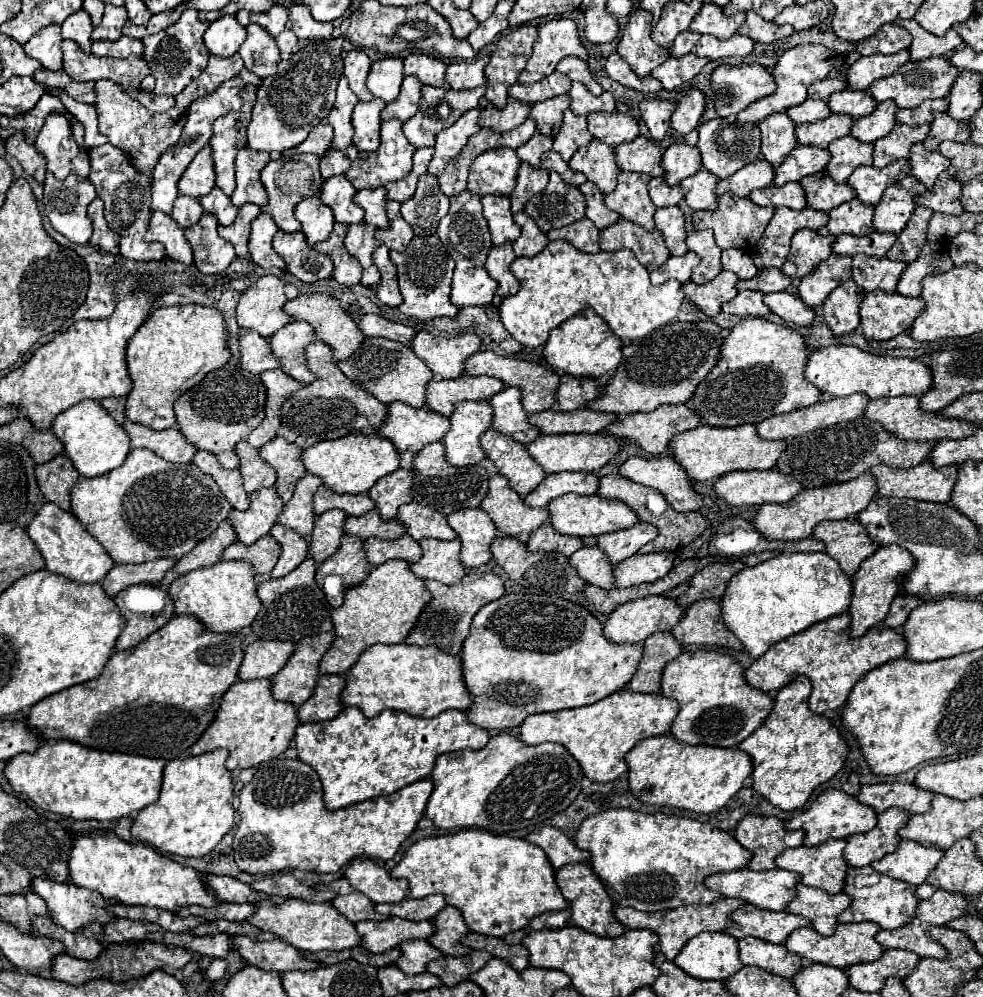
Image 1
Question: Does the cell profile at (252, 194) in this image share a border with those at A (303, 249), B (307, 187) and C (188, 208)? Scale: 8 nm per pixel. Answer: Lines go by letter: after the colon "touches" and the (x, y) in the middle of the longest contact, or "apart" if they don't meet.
A: apart
B: touches (263, 184)
C: apart

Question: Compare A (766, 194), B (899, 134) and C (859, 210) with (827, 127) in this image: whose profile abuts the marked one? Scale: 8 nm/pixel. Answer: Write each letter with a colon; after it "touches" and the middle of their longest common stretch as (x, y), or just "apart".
A: apart
B: apart
C: apart

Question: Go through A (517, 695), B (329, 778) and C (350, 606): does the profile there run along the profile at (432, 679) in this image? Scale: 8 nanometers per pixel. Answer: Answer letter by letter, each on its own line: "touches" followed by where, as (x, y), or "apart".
A: touches (464, 682)
B: touches (402, 711)
C: touches (367, 648)

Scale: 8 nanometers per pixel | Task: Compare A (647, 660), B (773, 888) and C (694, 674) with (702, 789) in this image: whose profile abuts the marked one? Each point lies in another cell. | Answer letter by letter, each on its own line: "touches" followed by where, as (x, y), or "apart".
A: apart
B: apart
C: touches (701, 744)

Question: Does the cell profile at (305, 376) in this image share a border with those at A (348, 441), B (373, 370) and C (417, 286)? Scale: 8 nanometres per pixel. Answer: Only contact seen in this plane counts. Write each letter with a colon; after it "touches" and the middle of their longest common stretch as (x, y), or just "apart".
A: apart
B: apart
C: apart

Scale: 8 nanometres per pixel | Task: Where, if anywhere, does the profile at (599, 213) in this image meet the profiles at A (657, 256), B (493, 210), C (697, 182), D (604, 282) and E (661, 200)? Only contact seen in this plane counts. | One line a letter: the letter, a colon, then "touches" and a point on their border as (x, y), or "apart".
A: touches (609, 225)
B: apart
C: apart
D: apart
E: apart

